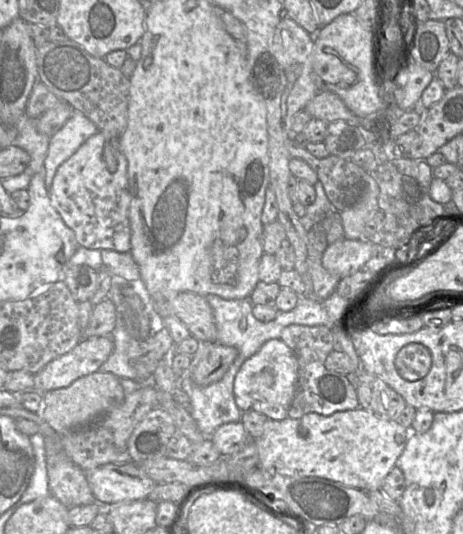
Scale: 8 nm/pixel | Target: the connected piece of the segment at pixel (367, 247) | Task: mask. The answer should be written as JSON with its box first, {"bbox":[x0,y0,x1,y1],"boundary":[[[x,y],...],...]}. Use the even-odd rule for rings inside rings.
{"bbox":[322,239,375,277],"boundary":[[[342,239],[329,245],[323,253],[322,265],[333,275],[346,277],[361,270],[372,256],[375,241]]]}

